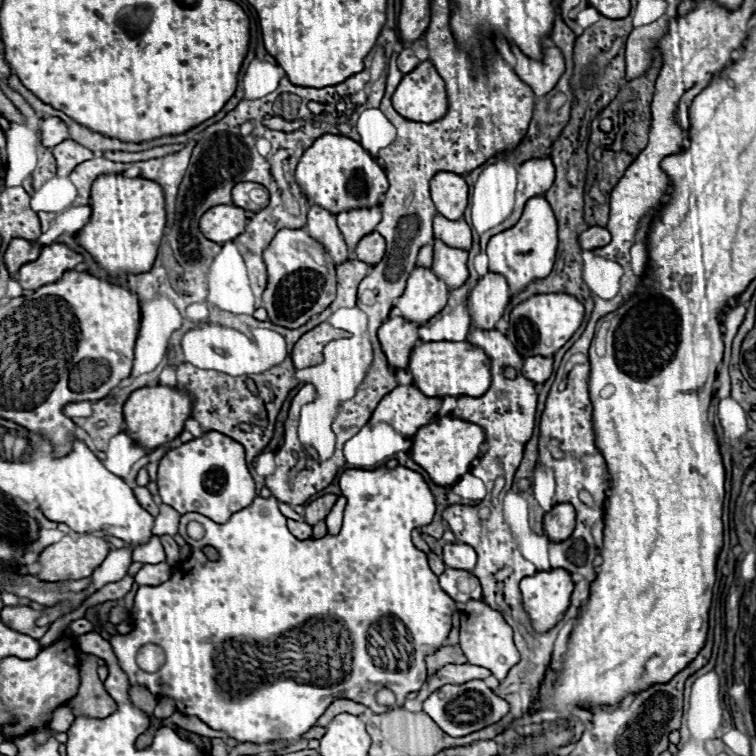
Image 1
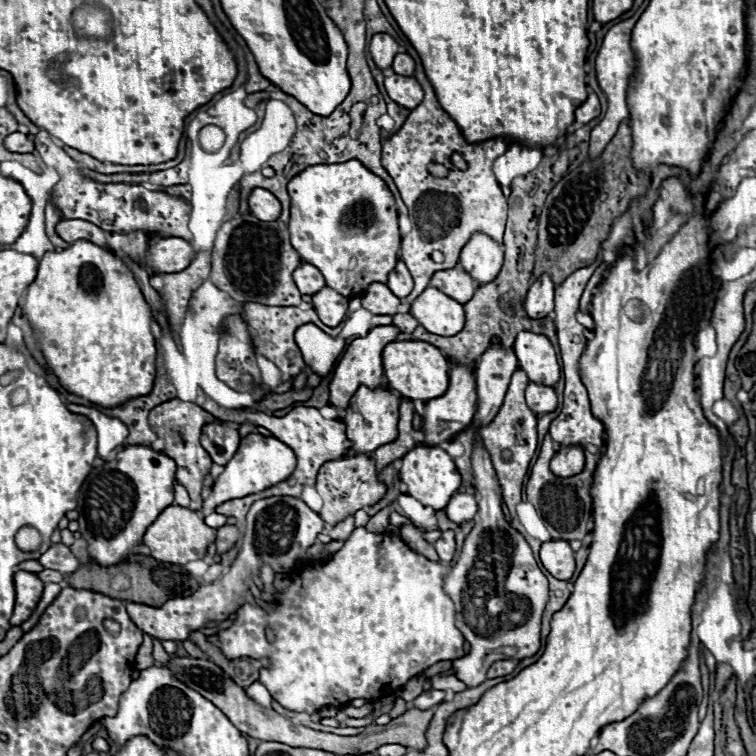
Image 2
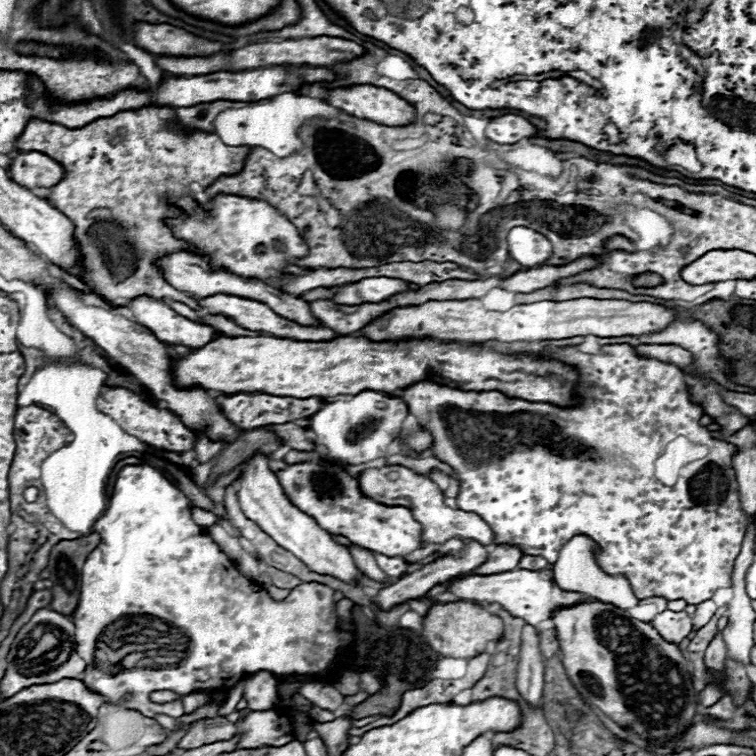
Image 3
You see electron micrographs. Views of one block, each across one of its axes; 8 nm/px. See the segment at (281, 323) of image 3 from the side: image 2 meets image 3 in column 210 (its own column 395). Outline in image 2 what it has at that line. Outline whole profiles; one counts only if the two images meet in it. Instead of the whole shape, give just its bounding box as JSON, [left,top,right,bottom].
[362,284,400,314]

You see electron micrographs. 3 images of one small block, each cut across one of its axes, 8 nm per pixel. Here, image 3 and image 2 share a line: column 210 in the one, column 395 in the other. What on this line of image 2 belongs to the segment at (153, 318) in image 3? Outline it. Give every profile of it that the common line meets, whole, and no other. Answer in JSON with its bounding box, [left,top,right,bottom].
[330,326,400,410]

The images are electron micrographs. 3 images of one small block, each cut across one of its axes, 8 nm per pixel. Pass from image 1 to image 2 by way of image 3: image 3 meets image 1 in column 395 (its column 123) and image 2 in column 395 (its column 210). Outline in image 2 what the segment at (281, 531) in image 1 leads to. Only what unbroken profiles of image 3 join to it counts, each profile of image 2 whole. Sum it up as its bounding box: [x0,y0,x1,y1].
[218,528,464,714]

